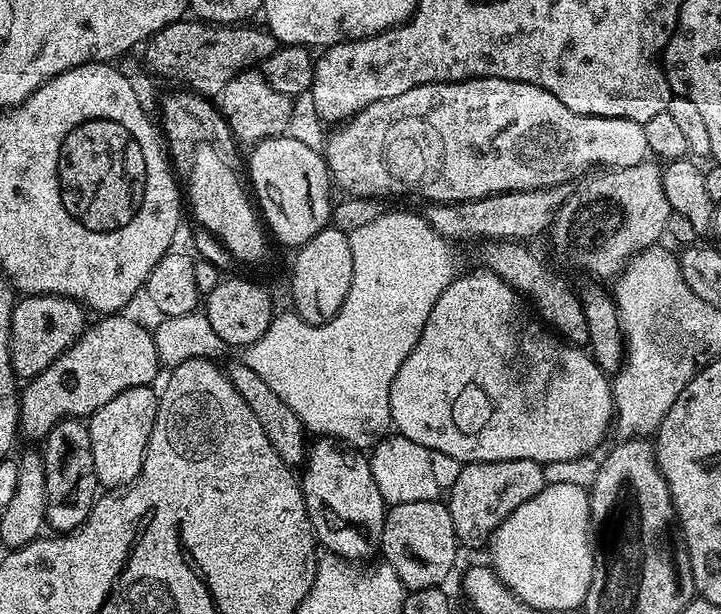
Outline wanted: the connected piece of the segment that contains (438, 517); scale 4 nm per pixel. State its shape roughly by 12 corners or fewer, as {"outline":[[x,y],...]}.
{"outline":[[447,503],[385,511],[378,552],[405,589],[441,587],[458,541]]}

